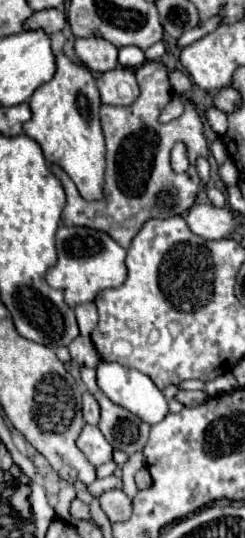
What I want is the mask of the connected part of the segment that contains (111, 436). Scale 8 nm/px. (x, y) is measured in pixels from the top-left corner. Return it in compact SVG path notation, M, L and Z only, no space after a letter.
M82 367L80 369L80 377L86 385L86 389L96 397L96 401L100 403L100 431L106 437L106 441L114 447L120 449L124 453L136 453L140 451L146 441L148 441L148 431L150 425L144 423L140 417L132 415L128 409L112 403L96 385L96 371L90 367Z

